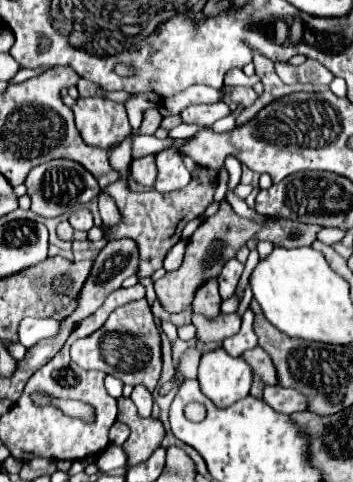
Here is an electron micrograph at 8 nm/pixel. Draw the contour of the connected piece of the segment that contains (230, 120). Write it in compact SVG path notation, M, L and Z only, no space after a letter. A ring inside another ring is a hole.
M242 105L238 107L235 111L234 114L231 114L225 118L217 120L212 126L212 130L216 133L222 133L222 132L227 132L230 130L233 130L236 126L236 114L240 112L244 108Z

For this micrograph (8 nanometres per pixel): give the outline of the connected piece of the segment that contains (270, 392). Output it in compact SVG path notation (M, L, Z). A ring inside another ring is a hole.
M266 386L264 396L262 396L276 412L284 414L294 414L294 412L304 412L308 410L308 400L304 394L292 390L292 388L282 388L282 386Z

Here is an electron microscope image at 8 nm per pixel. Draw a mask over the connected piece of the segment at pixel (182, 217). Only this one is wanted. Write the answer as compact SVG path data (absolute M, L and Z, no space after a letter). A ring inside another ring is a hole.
M126 138L118 148L112 148L110 150L110 164L112 168L116 168L122 178L114 184L108 184L108 188L104 188L102 192L108 194L116 206L118 206L118 212L122 216L122 220L110 228L106 228L106 240L120 240L120 238L130 238L136 242L138 246L138 270L136 270L136 276L138 278L148 278L150 274L154 274L158 268L162 268L162 262L164 262L164 256L168 254L168 250L180 240L182 236L182 230L184 226L202 216L204 210L212 204L212 198L214 198L214 186L212 186L212 178L216 176L212 170L208 168L200 168L198 166L198 178L192 178L192 182L182 188L182 190L176 190L176 192L132 192L128 188L128 182L126 182L126 168L132 160L132 154L130 154L130 144L132 144L132 138Z

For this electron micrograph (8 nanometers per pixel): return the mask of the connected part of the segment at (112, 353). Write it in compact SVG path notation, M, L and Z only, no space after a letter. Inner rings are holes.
M142 298L116 308L106 320L104 328L98 328L94 334L80 338L72 344L70 356L84 370L102 370L120 378L124 384L144 384L148 390L154 390L162 372L162 358L160 334L154 324L154 316L150 312L148 302Z

